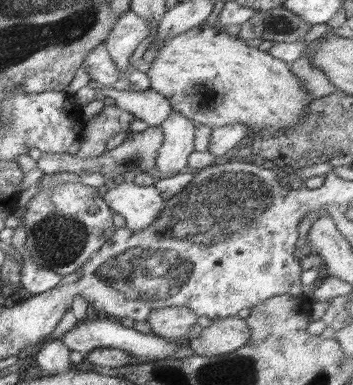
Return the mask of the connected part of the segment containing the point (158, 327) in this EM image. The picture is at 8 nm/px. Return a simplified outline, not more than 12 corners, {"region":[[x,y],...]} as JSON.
{"region":[[186,307],[153,310],[146,322],[165,340],[187,340],[198,317]]}

